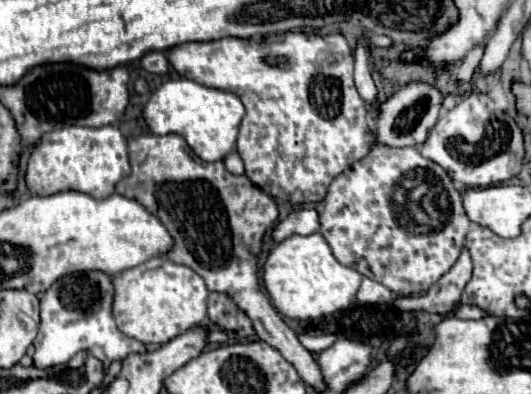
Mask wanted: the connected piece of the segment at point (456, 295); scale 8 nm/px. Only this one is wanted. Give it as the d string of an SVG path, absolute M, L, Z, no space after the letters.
M468 249L460 251L458 261L448 273L444 273L424 295L398 297L392 301L392 307L398 311L428 311L428 313L446 313L454 311L460 301L462 287L470 281L472 259Z

